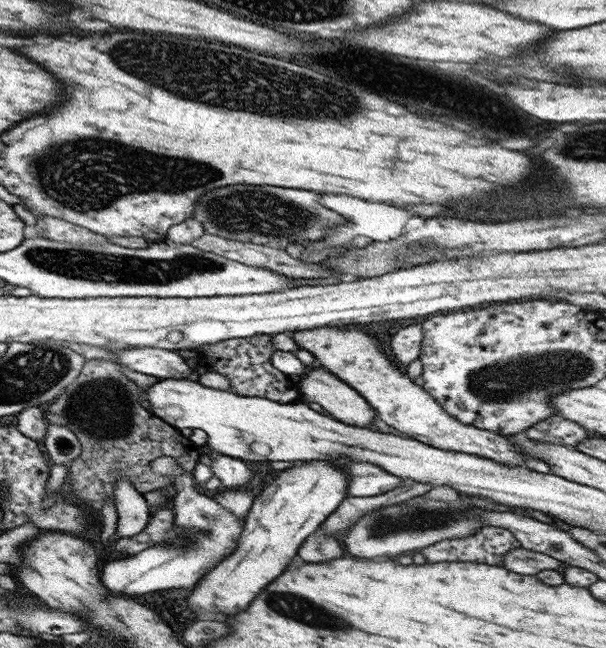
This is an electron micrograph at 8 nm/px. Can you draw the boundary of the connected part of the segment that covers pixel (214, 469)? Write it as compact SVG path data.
M201 446L201 450L202 454L211 459L210 470L220 480L220 489L249 486L252 473L247 469L245 462L213 452L207 447Z

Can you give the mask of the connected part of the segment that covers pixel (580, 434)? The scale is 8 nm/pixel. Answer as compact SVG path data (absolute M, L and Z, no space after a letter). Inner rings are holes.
M557 414L538 420L521 433L529 440L549 442L561 446L576 446L578 442L588 437L586 430L582 426L570 420L565 420Z

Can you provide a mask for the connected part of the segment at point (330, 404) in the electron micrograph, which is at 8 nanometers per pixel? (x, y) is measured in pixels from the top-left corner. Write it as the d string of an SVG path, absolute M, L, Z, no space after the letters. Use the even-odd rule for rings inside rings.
M317 364L307 367L306 372L297 382L297 386L300 400L303 403L306 405L307 402L318 404L327 414L330 414L335 420L343 424L366 428L366 426L372 424L371 422L373 422L373 418L376 416L371 406L353 388L350 388L345 382L339 380L335 375Z

